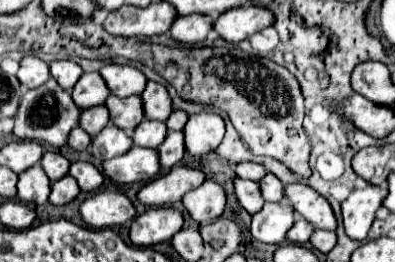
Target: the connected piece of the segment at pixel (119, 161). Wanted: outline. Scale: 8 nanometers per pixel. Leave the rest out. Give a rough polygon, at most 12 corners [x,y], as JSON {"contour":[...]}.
{"contour":[[132,147],[104,161],[114,183],[154,179],[160,163],[154,149]]}

